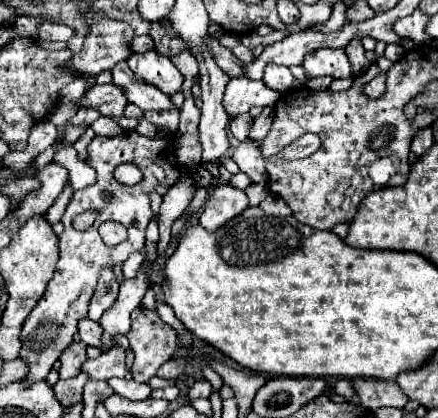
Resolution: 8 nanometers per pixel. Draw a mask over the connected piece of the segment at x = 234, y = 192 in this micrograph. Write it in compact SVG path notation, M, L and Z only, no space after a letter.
M217 185L213 193L209 193L209 199L203 207L203 213L199 217L199 223L207 231L221 229L227 221L237 217L237 213L245 211L249 207L249 199L245 191L235 189L233 185Z

